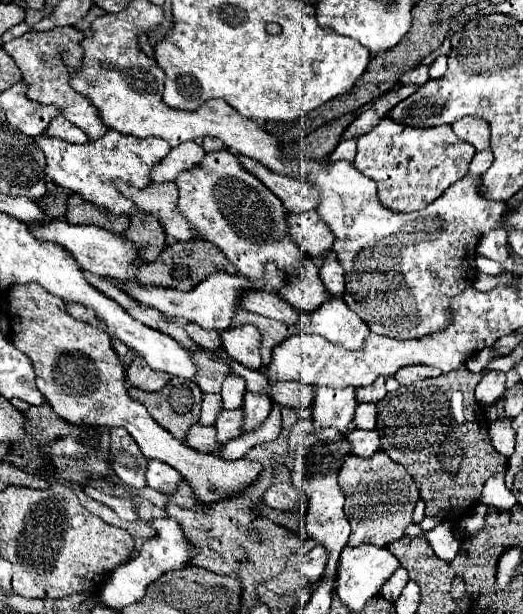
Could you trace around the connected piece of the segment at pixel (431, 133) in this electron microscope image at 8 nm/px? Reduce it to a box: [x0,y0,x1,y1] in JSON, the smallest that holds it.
[354,119,476,213]

